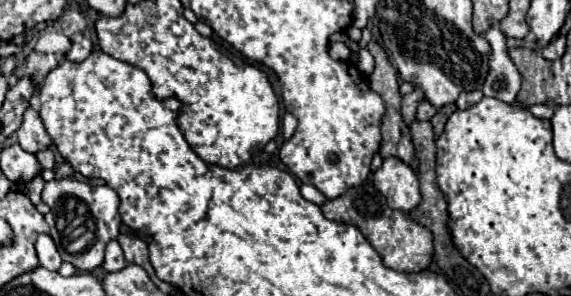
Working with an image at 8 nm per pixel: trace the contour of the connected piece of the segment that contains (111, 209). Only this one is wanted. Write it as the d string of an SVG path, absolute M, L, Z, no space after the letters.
M66 177L44 183L42 201L50 207L44 219L50 227L48 233L54 239L62 261L72 263L80 271L92 271L94 267L102 265L104 247L120 233L120 215L118 215L120 199L116 191L110 189L108 185L92 187L74 177Z

